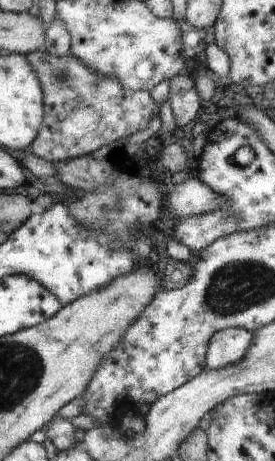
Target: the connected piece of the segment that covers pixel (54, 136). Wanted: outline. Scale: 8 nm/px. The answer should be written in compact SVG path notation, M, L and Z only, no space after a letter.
M37 50L27 55L29 64L37 72L43 90L44 116L37 138L31 144L31 152L37 158L43 158L49 163L65 162L83 154L92 154L104 146L113 144L116 140L123 140L131 134L145 130L153 118L157 118L159 105L153 101L149 91L129 90L117 82L117 78L93 74L87 66L77 62L71 54L67 56L53 56L45 50Z

